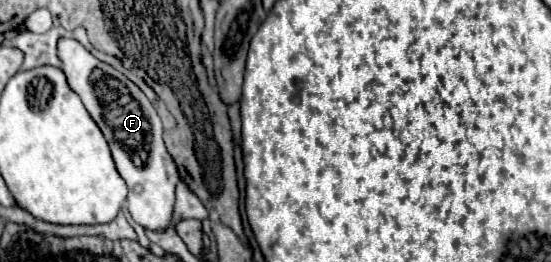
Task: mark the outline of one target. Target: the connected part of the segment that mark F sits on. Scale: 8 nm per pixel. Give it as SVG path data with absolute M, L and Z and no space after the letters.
M67 38L59 40L59 56L63 60L63 70L67 74L69 86L73 88L73 92L79 94L79 98L85 104L87 112L99 124L101 132L105 134L105 138L107 138L107 142L111 146L111 154L113 154L113 160L117 164L117 170L119 170L121 178L125 180L125 184L129 188L129 194L127 194L129 214L133 216L133 220L137 224L141 224L147 230L159 230L161 232L161 230L169 228L171 220L173 220L175 186L179 182L179 174L177 174L177 166L175 166L173 158L165 150L165 144L163 144L163 126L161 126L161 120L159 120L153 104L145 98L145 94L133 82L129 82L121 72L113 70L109 64L99 62L79 42L67 40Z

